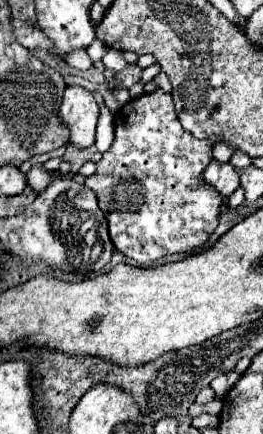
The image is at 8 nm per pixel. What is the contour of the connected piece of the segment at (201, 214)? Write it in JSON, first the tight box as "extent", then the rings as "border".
{"extent":[84,90,222,266],"border":[[[154,90],[130,100],[114,116],[116,140],[112,142],[110,150],[104,152],[102,160],[96,164],[96,174],[88,176],[84,186],[88,186],[96,194],[100,210],[108,218],[110,238],[116,250],[128,258],[134,258],[142,266],[170,254],[200,250],[218,226],[222,204],[220,194],[200,182],[202,170],[212,160],[212,146],[208,146],[208,142],[196,142],[196,138],[184,132],[176,118],[172,96],[162,90]]]}

